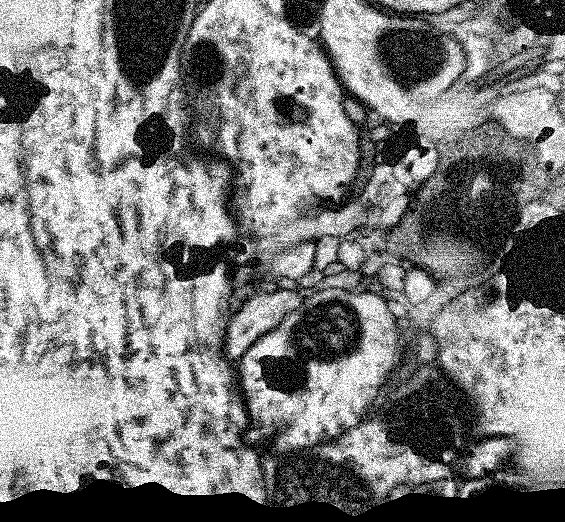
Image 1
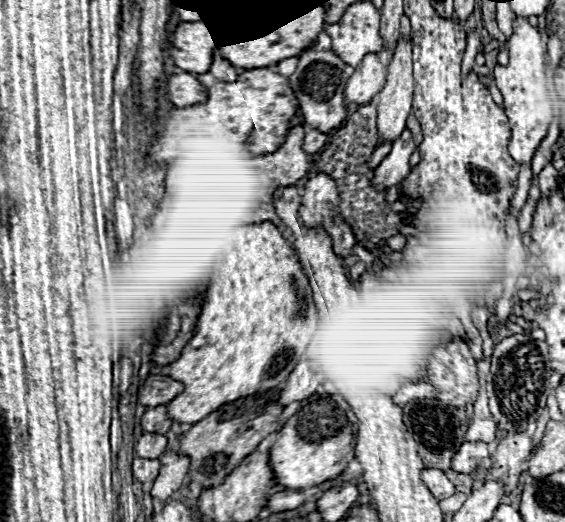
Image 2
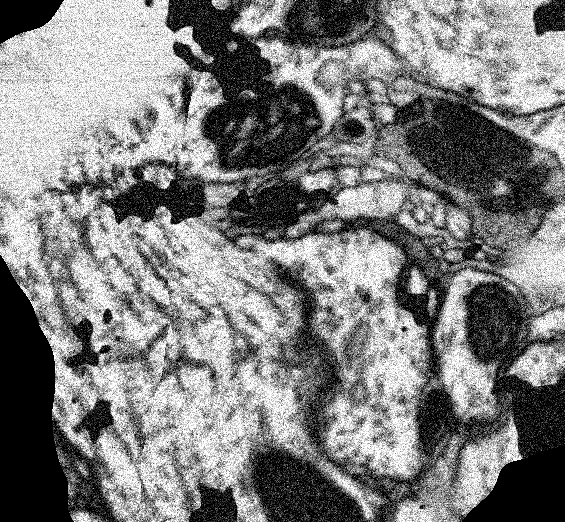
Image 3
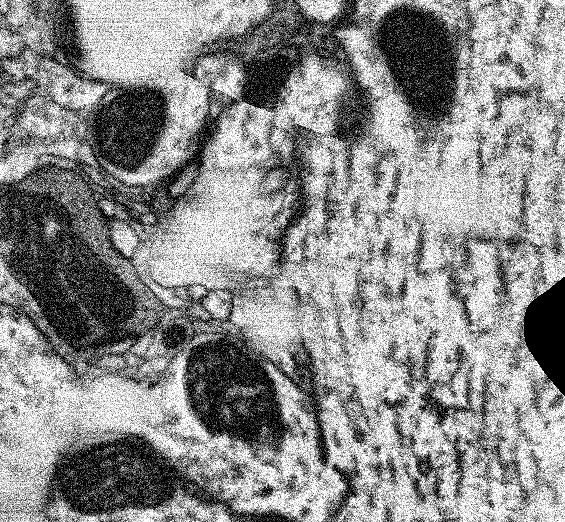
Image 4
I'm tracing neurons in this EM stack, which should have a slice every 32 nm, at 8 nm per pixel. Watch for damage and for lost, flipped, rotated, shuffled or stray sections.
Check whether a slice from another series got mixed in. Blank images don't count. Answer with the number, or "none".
2

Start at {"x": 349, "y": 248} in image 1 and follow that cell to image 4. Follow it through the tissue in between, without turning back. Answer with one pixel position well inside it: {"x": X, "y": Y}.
{"x": 196, "y": 292}

